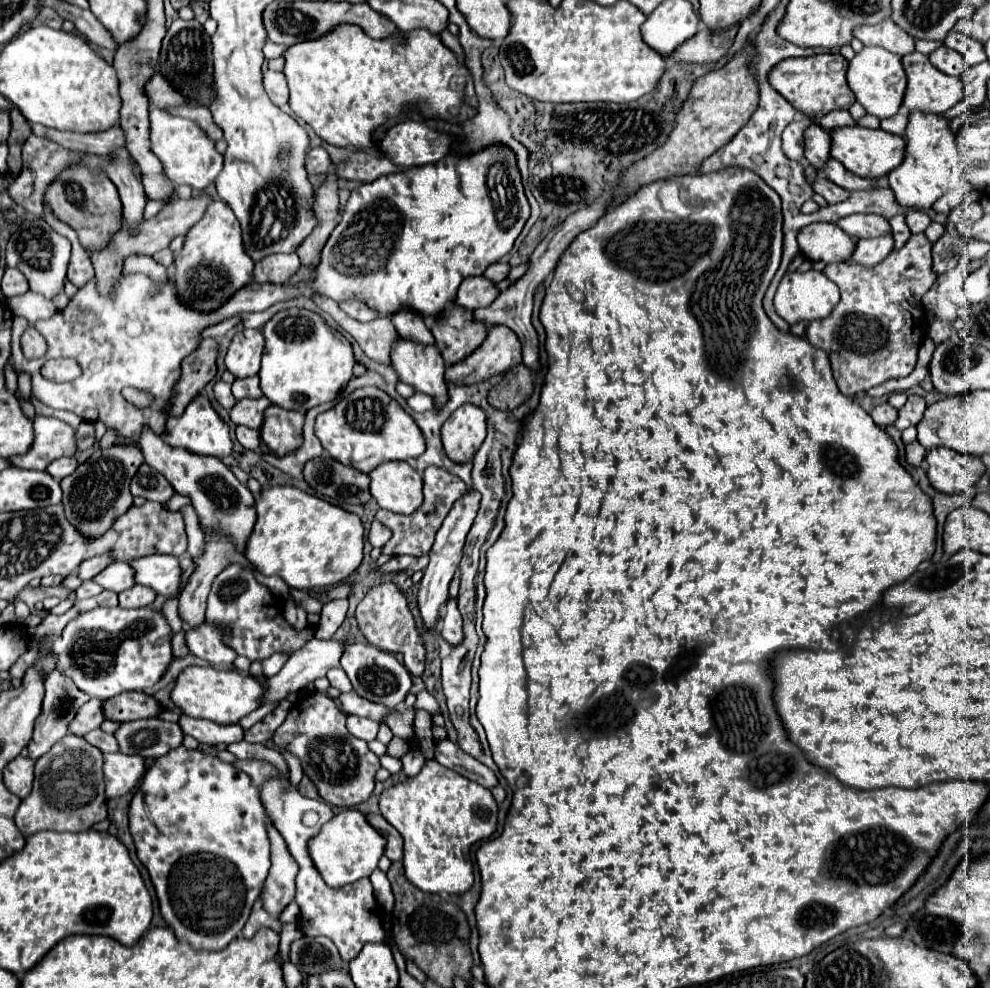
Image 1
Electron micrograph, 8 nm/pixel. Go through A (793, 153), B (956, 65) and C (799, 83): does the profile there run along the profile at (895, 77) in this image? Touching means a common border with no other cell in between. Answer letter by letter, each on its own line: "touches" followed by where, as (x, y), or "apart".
A: apart
B: apart
C: touches (847, 82)

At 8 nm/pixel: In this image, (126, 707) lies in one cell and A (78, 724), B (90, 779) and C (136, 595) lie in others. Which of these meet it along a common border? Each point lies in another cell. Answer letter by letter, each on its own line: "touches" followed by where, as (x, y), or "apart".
A: touches (101, 711)
B: apart
C: apart

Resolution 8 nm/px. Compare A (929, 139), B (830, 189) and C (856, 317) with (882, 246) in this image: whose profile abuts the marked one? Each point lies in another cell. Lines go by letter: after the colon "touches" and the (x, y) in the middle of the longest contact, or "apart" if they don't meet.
A: apart
B: apart
C: touches (870, 267)

